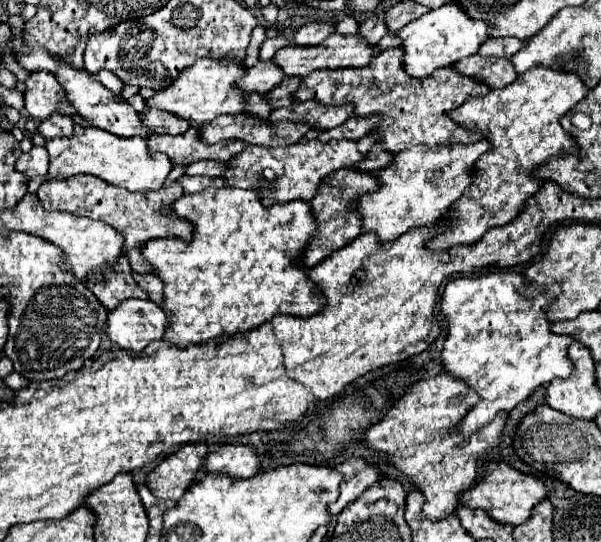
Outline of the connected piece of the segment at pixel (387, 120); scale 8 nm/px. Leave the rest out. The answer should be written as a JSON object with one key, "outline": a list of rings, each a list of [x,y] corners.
{"outline":[[[396,46],[396,48],[388,48],[384,52],[380,52],[378,58],[372,60],[372,64],[364,66],[364,68],[344,68],[344,70],[316,70],[308,76],[302,78],[302,84],[296,92],[296,100],[318,100],[322,104],[346,104],[352,102],[356,106],[354,114],[356,116],[364,116],[364,114],[372,114],[378,112],[382,114],[382,122],[376,130],[380,130],[384,134],[384,146],[388,152],[400,152],[406,150],[410,146],[418,146],[418,144],[426,144],[426,146],[444,146],[444,144],[472,144],[476,140],[482,138],[482,134],[478,130],[466,130],[464,126],[460,126],[458,122],[454,122],[450,118],[450,112],[454,108],[458,108],[470,94],[474,96],[482,96],[490,90],[490,86],[474,76],[466,76],[460,74],[454,66],[446,66],[436,70],[432,76],[428,78],[412,78],[408,76],[406,68],[404,68],[404,48]]]}

